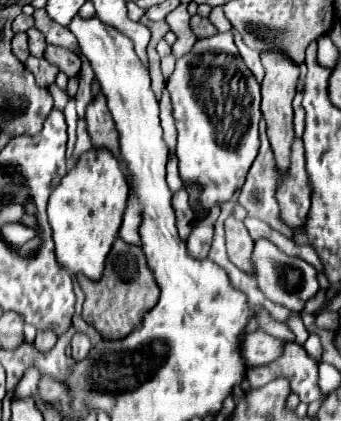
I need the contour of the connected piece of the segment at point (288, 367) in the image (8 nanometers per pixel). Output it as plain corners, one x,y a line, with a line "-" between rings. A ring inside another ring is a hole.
296,342
284,344
284,356
276,360
276,364
268,364
266,368
250,368
248,382
252,388
260,388
274,380
276,376
284,376
290,380
292,392
298,392
300,400
310,404
314,400
324,402
318,386
318,362
312,360
302,346

